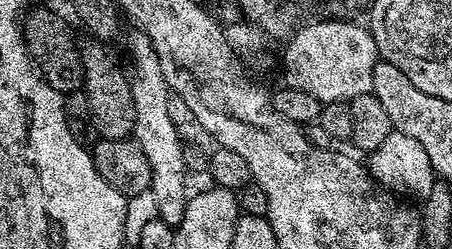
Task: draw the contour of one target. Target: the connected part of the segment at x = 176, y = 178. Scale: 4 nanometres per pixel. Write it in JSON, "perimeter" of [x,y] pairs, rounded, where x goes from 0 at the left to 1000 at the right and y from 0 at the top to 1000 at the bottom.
{"perimeter":[[[310,116],[290,120],[279,189],[288,201],[288,277],[283,313],[296,410],[296,538],[292,554],[319,598],[327,663],[336,679],[332,775],[343,815],[347,876],[372,908],[392,916],[407,871],[416,763],[412,767],[412,622],[403,610],[403,558],[394,546],[394,510],[376,466],[381,369],[367,345],[363,293],[354,293],[354,245],[336,197],[336,161]]]}

